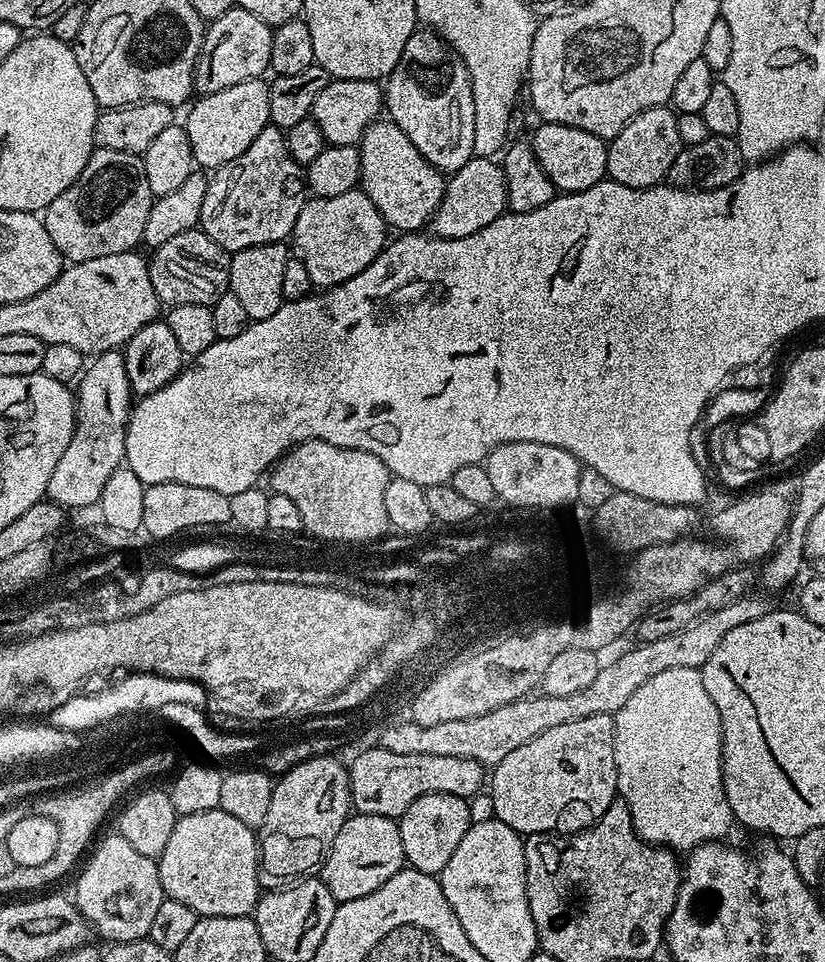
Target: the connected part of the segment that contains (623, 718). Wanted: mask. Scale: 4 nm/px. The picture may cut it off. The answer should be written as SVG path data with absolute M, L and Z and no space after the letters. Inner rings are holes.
M675 668L654 674L614 713L614 762L616 790L626 802L634 830L648 844L687 854L709 840L723 841L734 828L730 802L722 778L722 726L720 715L702 686L699 668Z

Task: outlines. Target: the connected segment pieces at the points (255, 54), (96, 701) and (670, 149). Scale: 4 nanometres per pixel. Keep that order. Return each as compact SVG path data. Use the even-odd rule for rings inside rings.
M235 7L226 10L222 18L211 21L205 27L204 41L196 59L193 89L207 94L226 90L226 86L238 86L238 82L261 79L271 69L270 46L272 45L273 25L262 22L250 14L250 10Z
M128 674L125 680L104 688L101 692L88 692L85 696L72 696L64 700L60 705L51 709L50 724L64 731L88 734L91 728L100 728L118 716L137 714L143 708L159 710L166 702L189 703L190 706L203 709L208 704L208 695L204 693L204 687L193 680L171 680L168 676L155 674Z
M661 106L642 110L622 126L622 130L608 144L607 175L622 186L655 188L665 183L674 158L682 147L678 138L677 113L671 107Z

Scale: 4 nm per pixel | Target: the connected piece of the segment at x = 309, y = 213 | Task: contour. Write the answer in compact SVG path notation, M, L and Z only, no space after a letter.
M363 190L337 194L334 198L308 198L298 214L298 222L294 222L290 252L306 266L312 285L323 290L366 270L386 247L384 232L386 225L382 214Z

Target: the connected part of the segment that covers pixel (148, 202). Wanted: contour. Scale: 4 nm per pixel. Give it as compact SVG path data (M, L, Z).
M96 148L82 174L43 209L42 219L65 261L106 258L106 254L131 252L143 241L153 199L140 156Z

